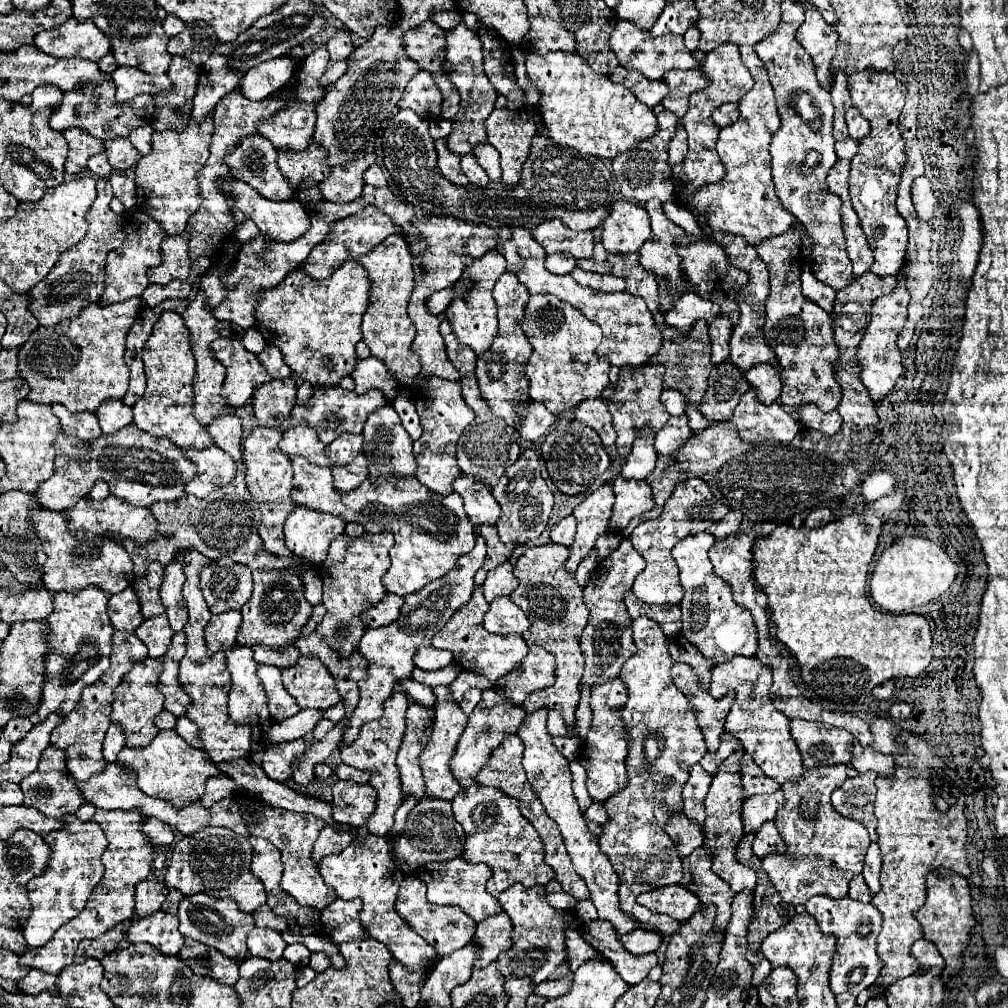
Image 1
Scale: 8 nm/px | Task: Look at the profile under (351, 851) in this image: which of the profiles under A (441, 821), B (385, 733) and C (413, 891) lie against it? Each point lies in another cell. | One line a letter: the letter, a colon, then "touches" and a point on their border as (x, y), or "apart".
A: touches (389, 849)
B: touches (377, 835)
C: touches (408, 923)

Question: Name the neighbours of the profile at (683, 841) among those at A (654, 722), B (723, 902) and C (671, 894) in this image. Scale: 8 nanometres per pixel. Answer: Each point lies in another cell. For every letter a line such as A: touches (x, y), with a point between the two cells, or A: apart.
A: touches (671, 837)
B: touches (692, 850)
C: apart

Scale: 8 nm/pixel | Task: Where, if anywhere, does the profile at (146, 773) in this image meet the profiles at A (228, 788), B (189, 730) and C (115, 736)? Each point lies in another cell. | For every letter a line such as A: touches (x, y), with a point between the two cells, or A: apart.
A: touches (206, 782)
B: touches (186, 740)
C: touches (119, 753)

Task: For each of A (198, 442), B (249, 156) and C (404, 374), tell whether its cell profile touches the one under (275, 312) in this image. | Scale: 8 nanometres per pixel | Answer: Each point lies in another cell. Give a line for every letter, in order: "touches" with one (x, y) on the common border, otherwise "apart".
A: apart
B: apart
C: touches (368, 298)

